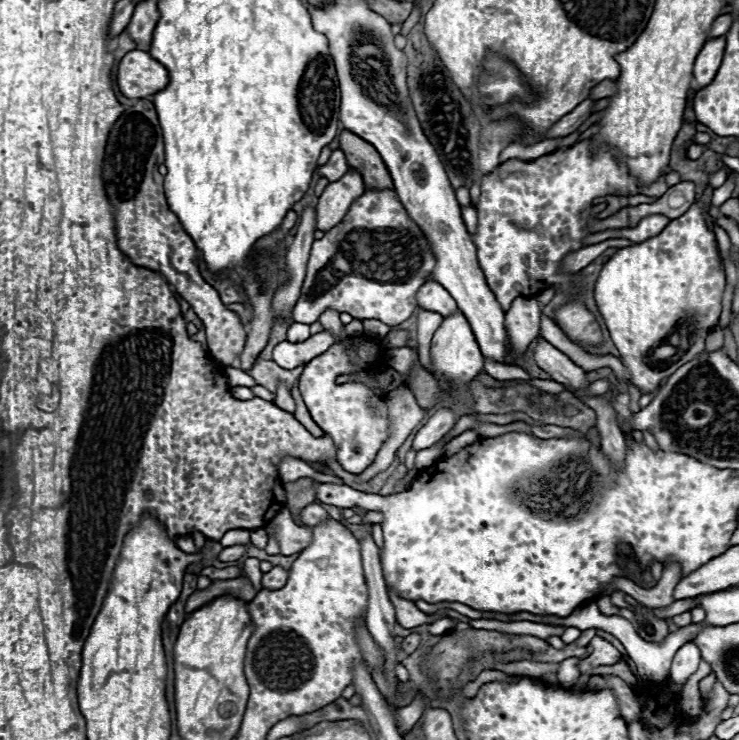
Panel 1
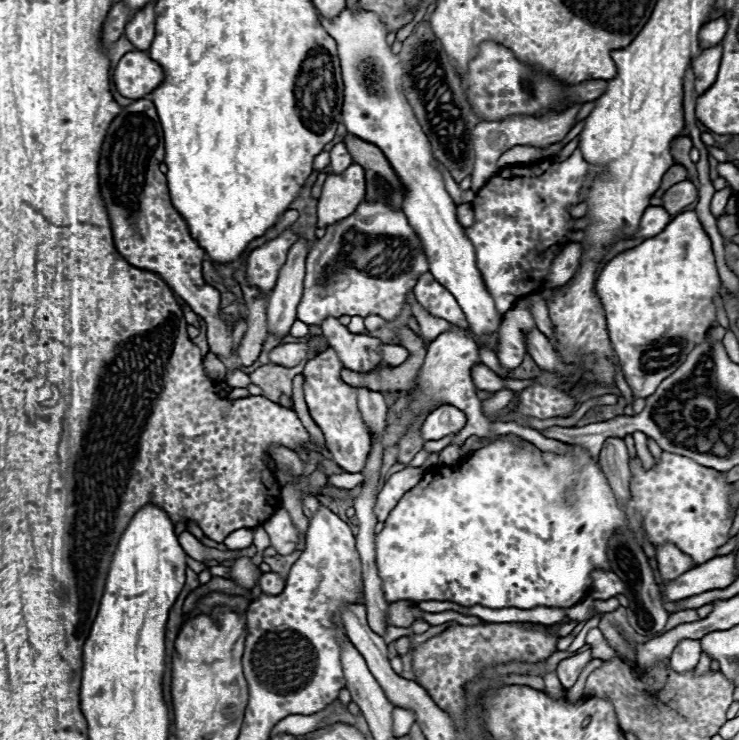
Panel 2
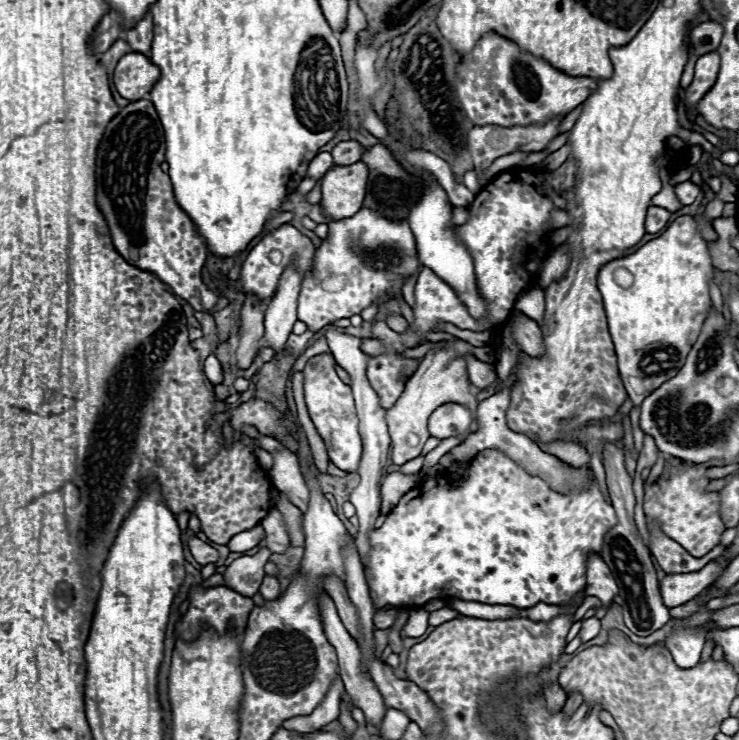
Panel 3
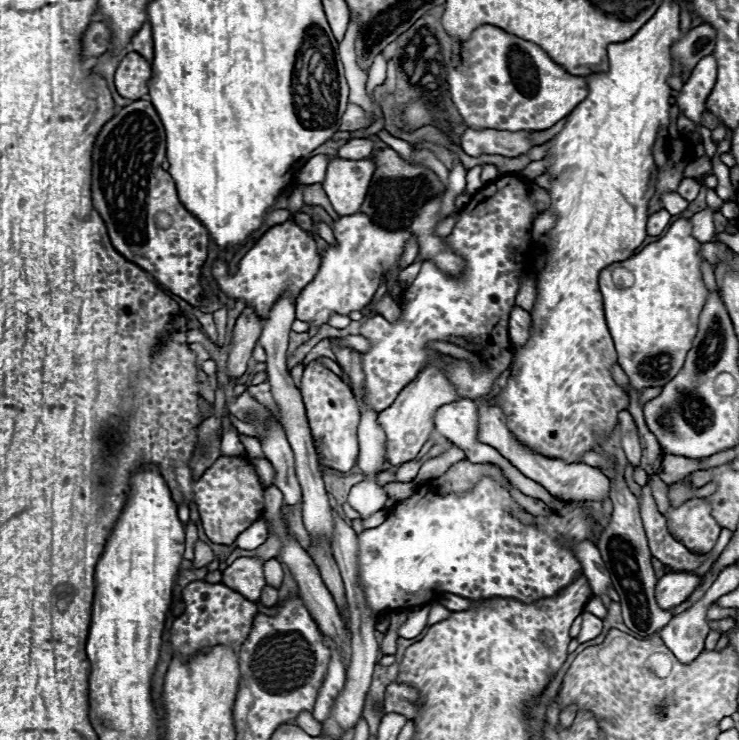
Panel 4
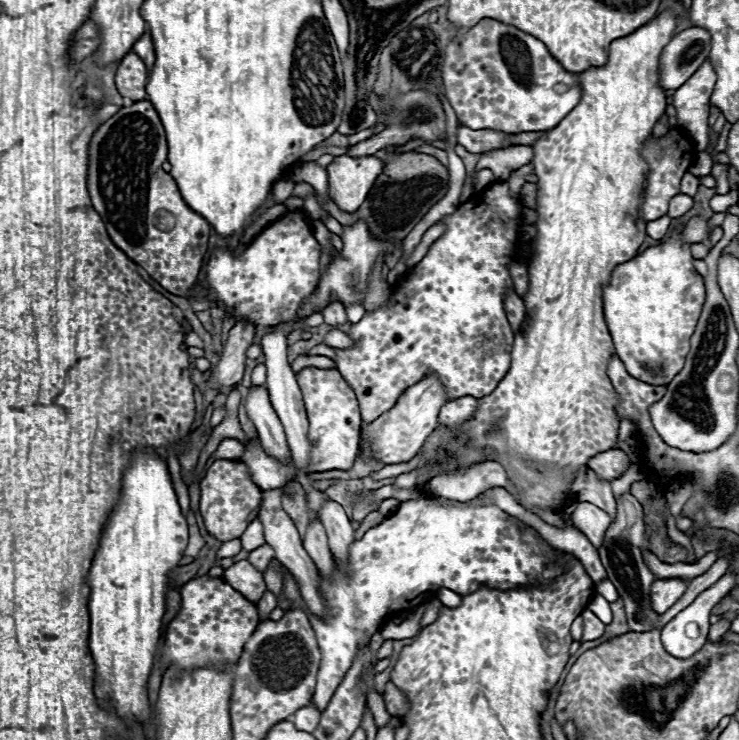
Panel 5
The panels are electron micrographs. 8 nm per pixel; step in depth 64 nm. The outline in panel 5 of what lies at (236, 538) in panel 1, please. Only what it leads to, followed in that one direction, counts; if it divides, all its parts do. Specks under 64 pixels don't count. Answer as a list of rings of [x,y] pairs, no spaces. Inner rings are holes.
[[[254,520],[252,524],[248,524],[248,528],[246,528],[246,532],[240,536],[240,540],[242,540],[242,548],[244,548],[246,552],[252,552],[252,550],[256,550],[256,548],[260,548],[260,546],[266,544],[264,532],[262,532],[262,528],[258,528],[258,520]]]

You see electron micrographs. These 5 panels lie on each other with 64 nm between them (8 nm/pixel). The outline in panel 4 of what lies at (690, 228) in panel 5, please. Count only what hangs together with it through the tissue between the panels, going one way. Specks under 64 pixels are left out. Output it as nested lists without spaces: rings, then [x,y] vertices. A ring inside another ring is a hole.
[[[706,208],[706,210],[702,210],[702,212],[698,212],[698,214],[694,214],[692,218],[690,218],[690,222],[692,222],[692,236],[698,240],[698,242],[710,242],[712,238],[714,238],[714,234],[716,234],[716,230],[714,230],[714,224],[712,224],[712,214],[714,214],[716,210],[712,210],[712,208]]]

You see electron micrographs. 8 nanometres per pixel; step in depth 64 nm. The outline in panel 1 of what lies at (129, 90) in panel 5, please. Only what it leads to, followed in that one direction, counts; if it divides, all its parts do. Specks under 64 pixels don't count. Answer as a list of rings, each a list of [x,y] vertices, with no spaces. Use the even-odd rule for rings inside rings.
[[[132,50],[120,60],[116,82],[126,98],[146,98],[168,84],[168,72],[148,52]]]

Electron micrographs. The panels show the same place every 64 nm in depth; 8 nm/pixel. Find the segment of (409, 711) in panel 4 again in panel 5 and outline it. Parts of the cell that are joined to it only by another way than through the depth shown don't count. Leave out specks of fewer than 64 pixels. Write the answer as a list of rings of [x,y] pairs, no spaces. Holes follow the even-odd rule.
[[[386,688],[384,690],[384,702],[386,702],[386,708],[392,716],[402,716],[408,710],[406,696],[398,688]]]

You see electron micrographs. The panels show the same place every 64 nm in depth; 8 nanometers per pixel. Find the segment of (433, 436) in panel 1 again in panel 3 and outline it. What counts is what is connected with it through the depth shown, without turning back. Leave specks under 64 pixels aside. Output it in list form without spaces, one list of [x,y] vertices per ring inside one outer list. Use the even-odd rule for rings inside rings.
[[[444,404],[432,412],[432,416],[428,420],[428,430],[430,430],[430,436],[440,438],[440,440],[460,438],[460,436],[464,436],[464,440],[466,440],[472,434],[470,432],[472,422],[474,422],[474,416],[468,406]]]

